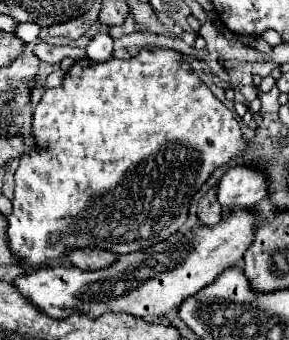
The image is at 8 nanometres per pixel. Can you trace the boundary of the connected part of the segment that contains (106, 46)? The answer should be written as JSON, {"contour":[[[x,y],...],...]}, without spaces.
{"contour":[[[99,32],[95,38],[89,40],[89,44],[85,48],[87,58],[93,60],[93,62],[109,60],[111,52],[113,52],[113,38],[111,38],[109,32]]]}

